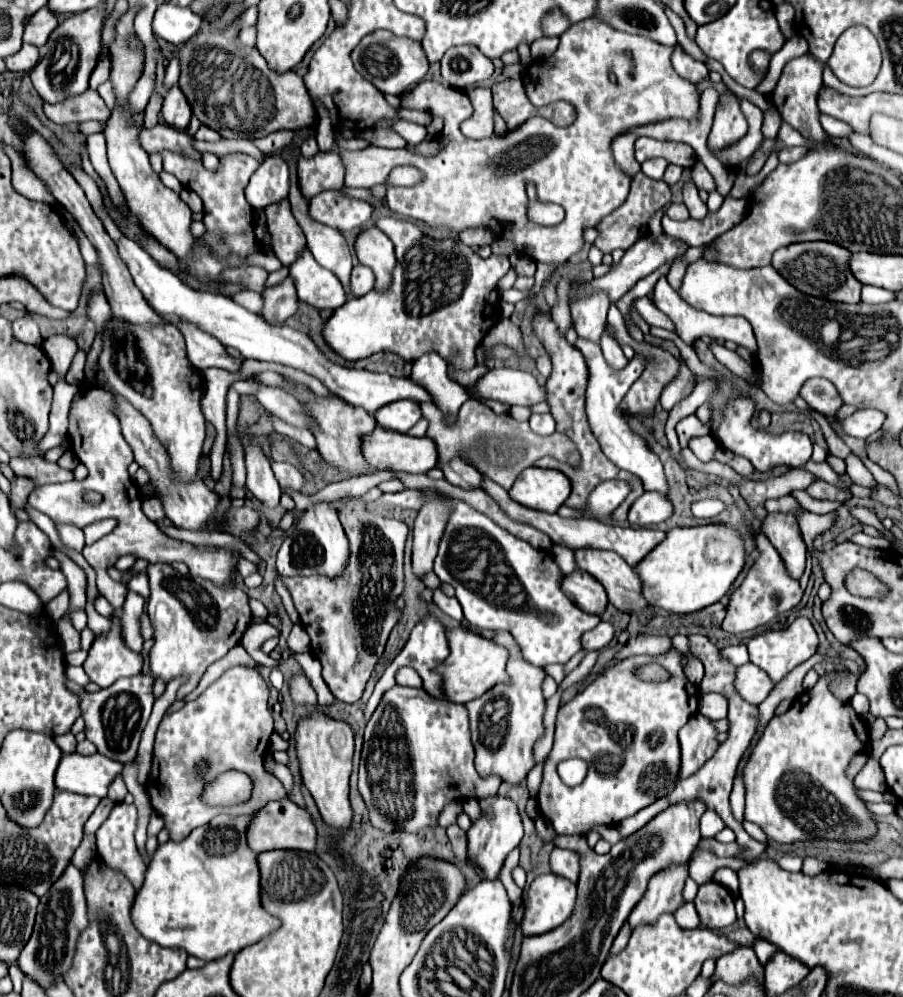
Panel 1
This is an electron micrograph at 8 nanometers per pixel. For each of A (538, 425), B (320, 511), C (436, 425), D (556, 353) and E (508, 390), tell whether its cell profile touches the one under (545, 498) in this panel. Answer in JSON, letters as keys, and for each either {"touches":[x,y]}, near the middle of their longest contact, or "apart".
{"A":"apart","B":"apart","C":{"touches":[519,474]},"D":{"touches":[563,473]},"E":"apart"}

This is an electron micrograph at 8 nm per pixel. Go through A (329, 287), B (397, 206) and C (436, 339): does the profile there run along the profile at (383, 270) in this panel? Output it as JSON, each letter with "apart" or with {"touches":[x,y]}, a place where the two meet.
{"A":"apart","B":"apart","C":{"touches":[394,254]}}

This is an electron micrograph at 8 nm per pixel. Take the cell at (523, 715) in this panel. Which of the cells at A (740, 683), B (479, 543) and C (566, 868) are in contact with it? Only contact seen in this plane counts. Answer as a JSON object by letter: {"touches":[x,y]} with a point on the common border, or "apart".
{"A":"apart","B":{"touches":[518,649]},"C":"apart"}

